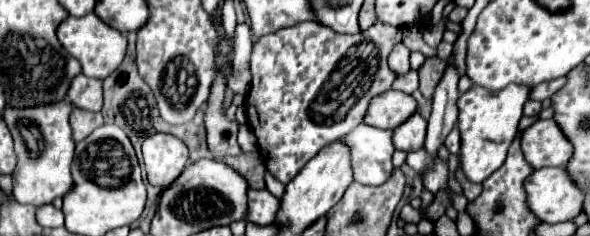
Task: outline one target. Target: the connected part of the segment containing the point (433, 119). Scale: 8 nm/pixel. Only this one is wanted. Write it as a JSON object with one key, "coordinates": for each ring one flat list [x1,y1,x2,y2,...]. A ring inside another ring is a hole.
{"coordinates":[[450,56,446,72,442,80,438,82,432,96,432,114,428,120,428,134,426,134,426,144,424,144,424,150,432,156,438,154,438,148,444,144,444,138,456,126,456,118,458,118,456,100,460,96,458,80,460,80,460,74]]}

